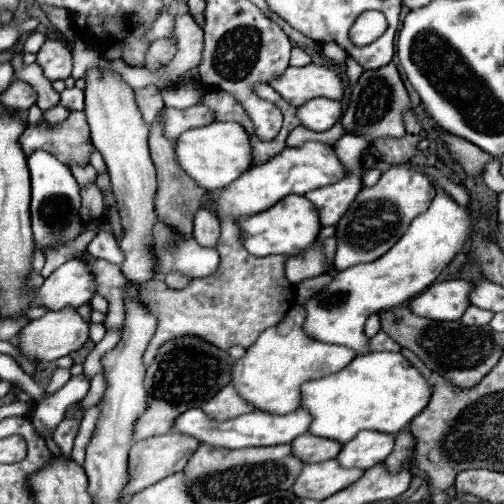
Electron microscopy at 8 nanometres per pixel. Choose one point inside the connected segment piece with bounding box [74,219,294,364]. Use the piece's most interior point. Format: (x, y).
(232, 307)

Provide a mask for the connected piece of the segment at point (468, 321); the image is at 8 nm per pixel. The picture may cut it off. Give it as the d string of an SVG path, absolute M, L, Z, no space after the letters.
M470 305L460 321L464 325L486 325L492 319L492 315L494 315L492 311L484 311L484 309L478 309L478 307Z

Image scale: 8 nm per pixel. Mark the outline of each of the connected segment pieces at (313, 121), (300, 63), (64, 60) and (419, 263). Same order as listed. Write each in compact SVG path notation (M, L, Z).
M316 97L306 101L296 109L296 117L306 129L312 131L326 131L342 117L342 105L334 99Z
M292 47L292 57L290 57L290 65L294 65L294 67L304 67L304 65L308 65L308 63L312 63L312 59L310 59L310 55L304 51L304 49L300 49L300 47Z
M48 39L38 51L38 65L50 81L66 79L72 73L72 53L60 39Z
M438 193L426 213L416 217L404 237L380 259L350 267L312 295L306 303L304 333L322 343L346 345L356 351L366 351L369 339L364 335L364 323L370 315L404 305L420 295L442 269L462 251L472 233L472 221L466 207L460 207L450 195Z

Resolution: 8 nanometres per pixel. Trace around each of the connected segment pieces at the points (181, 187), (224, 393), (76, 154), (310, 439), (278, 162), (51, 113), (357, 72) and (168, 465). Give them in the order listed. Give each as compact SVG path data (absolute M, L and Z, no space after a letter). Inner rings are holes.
M156 121L150 129L150 155L158 173L158 189L156 189L156 215L162 221L168 221L174 229L180 229L180 233L190 235L192 233L192 219L194 213L200 207L200 197L206 193L200 189L178 165L174 159L174 141L168 141L162 135L162 121Z
M226 385L224 389L220 389L220 393L216 393L208 403L202 405L202 411L210 419L228 421L232 417L252 411L252 405L244 405L244 401L240 401L240 397L236 397L236 389L232 389L232 385Z
M72 111L62 125L28 125L24 135L20 137L20 143L26 155L36 149L43 149L54 153L68 167L71 163L89 163L90 153L94 149L90 141L90 129L82 111Z
M304 433L296 437L296 441L292 441L292 455L298 457L302 463L320 463L320 461L334 459L340 447L342 445L338 441Z
M310 141L302 147L286 147L282 153L272 157L272 161L266 161L264 165L252 165L244 175L240 175L230 187L226 187L220 197L216 197L216 211L218 217L232 217L242 219L244 215L260 213L268 207L272 207L282 197L296 193L306 195L312 189L318 189L322 185L332 185L348 175L348 167L338 159L332 145Z
M58 104L56 107L43 112L44 119L51 123L57 124L63 122L69 115L69 110Z
M348 57L348 63L346 63L346 67L348 67L348 69L346 69L348 83L350 83L350 85L354 85L354 83L358 81L358 77L362 75L362 71L364 71L364 69L362 69L362 67L360 67L360 65L358 65L358 63L352 59L352 57Z
M166 433L166 435L160 435L160 437L152 437L148 441L136 441L132 445L130 453L128 453L130 479L128 479L128 485L122 491L122 499L128 499L134 493L154 485L156 481L182 471L184 465L188 463L188 457L196 451L196 445L198 445L198 441L192 441L192 437L184 437L184 435L178 435L178 433Z

